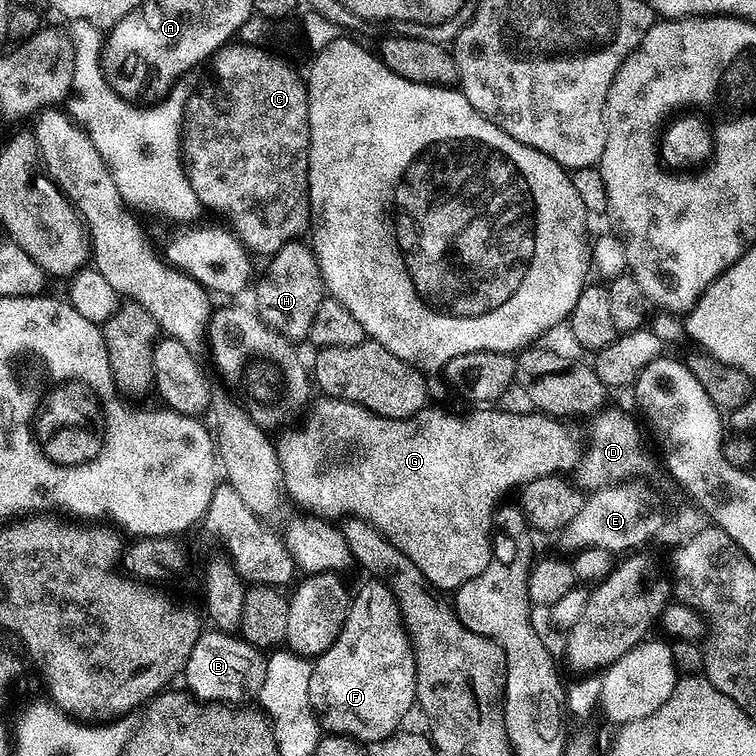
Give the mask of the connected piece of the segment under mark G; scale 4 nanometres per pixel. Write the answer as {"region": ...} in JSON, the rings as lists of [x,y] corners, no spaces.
{"region":[[[320,398],[320,401],[316,405],[314,404],[307,409],[307,412],[309,412],[308,417],[304,420],[304,428],[288,428],[281,434],[280,440],[278,436],[275,441],[276,457],[280,460],[280,471],[286,477],[287,499],[289,496],[300,507],[297,509],[318,516],[322,520],[340,522],[345,518],[355,518],[364,520],[367,524],[372,524],[390,543],[398,546],[398,550],[402,550],[402,554],[406,554],[406,558],[410,558],[410,562],[414,562],[414,566],[418,566],[418,570],[422,570],[424,577],[437,590],[460,588],[470,578],[474,578],[478,574],[482,574],[482,570],[486,570],[486,566],[492,557],[492,538],[494,535],[492,518],[496,514],[498,505],[505,499],[503,496],[511,488],[513,490],[519,489],[521,486],[530,483],[534,478],[569,473],[572,469],[575,469],[580,456],[579,446],[577,448],[571,434],[560,425],[563,423],[559,419],[539,410],[499,412],[499,407],[484,406],[479,410],[472,410],[476,412],[468,412],[465,416],[459,416],[456,412],[443,412],[440,408],[425,406],[421,412],[415,412],[412,416],[390,418],[380,416],[369,410],[369,408],[363,408],[361,404],[346,402],[345,400]]]}

